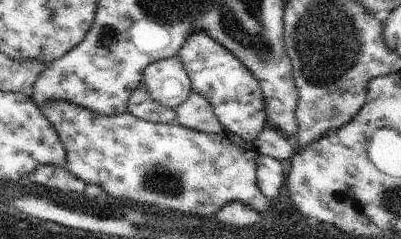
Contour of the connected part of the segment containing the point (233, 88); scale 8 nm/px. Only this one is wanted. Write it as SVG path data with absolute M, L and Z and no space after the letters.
M205 30L194 31L189 35L184 45L180 47L178 54L189 79L192 81L192 91L204 95L209 100L213 106L213 113L219 118L224 129L240 135L248 142L255 141L266 124L266 113L262 91L253 74L228 49L225 49L222 43L213 39L213 36Z

